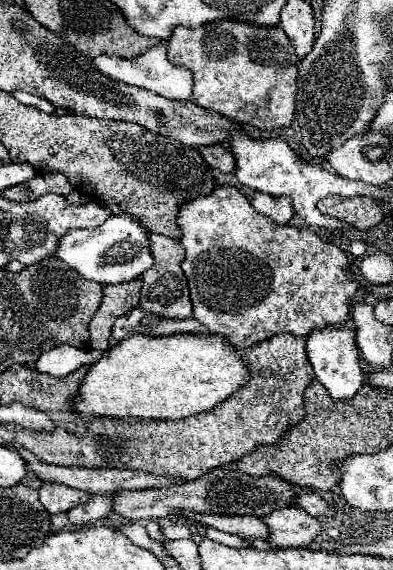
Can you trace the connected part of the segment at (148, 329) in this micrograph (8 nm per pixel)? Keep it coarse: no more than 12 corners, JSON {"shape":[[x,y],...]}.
{"shape":[[137,306],[115,320],[111,336],[211,334],[195,318],[161,318]]}

